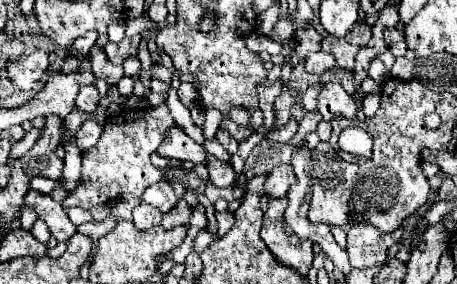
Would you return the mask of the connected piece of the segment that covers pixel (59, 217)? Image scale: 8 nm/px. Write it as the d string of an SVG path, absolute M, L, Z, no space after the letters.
M30 190L26 196L26 204L32 206L36 210L38 218L42 218L48 224L52 236L58 242L68 242L76 234L76 226L68 220L64 208L58 202L54 202L50 196L46 196L38 190Z

